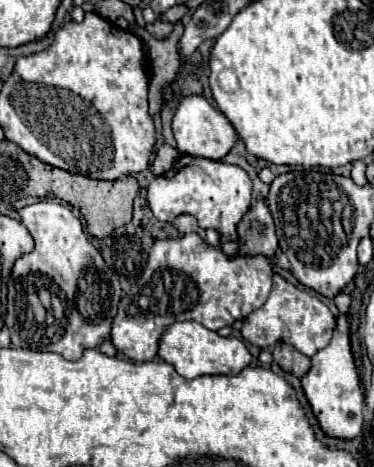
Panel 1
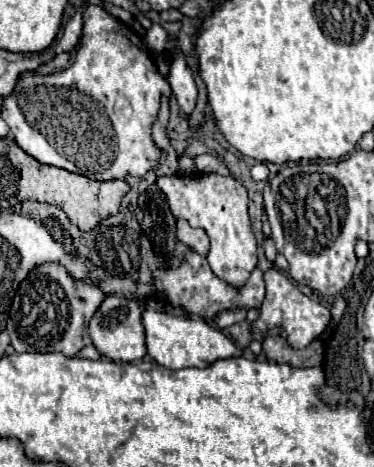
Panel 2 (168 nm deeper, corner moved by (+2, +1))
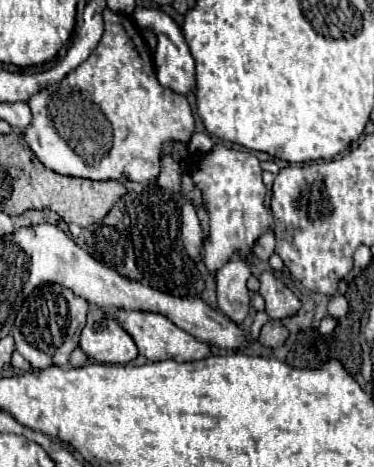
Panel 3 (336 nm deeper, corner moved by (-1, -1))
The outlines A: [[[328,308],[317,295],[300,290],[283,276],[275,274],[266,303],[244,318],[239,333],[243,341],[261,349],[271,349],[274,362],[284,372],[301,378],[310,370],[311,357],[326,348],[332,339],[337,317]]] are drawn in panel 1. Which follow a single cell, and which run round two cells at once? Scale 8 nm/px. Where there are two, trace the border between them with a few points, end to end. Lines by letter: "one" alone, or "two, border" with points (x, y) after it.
A: two, border (271, 349), (278, 342), (289, 343), (310, 357)

